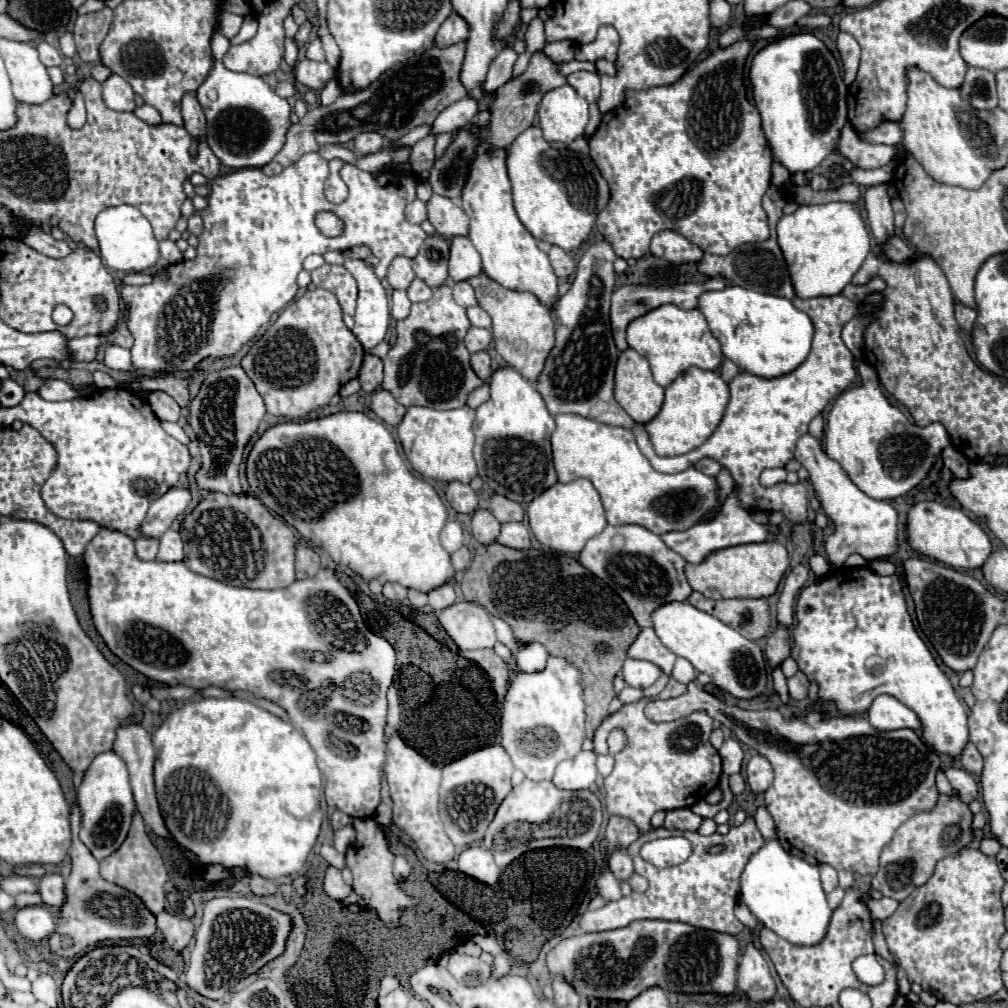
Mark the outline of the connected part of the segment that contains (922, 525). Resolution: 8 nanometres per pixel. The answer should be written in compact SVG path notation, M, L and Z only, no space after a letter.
M920 501L908 513L908 541L920 555L942 561L954 569L980 569L992 555L990 537L962 509L944 507L936 501Z

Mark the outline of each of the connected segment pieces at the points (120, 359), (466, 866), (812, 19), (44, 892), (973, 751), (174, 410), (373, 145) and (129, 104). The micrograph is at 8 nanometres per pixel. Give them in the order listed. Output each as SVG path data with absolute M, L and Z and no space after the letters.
M116 345L106 347L104 365L110 367L110 369L116 369L116 371L132 371L130 351L128 349L122 349L122 347L116 347Z
M470 845L462 849L458 855L458 869L486 885L494 885L500 875L492 853L482 845Z
M825 14L806 15L796 23L800 27L817 28L826 27L832 23L832 19Z
M44 875L40 879L40 895L46 905L62 907L66 903L66 889L62 875Z
M966 743L964 751L962 751L962 755L960 755L960 763L962 763L962 767L964 767L968 773L978 773L978 775L980 775L984 761L982 761L982 755L978 753L978 749L976 749L974 743Z
M154 391L148 395L148 403L160 421L176 423L180 419L180 405L170 395L166 395L162 391Z
M376 131L360 133L360 135L356 135L354 145L356 145L356 151L358 151L360 155L378 153L378 151L380 151L380 147L382 147L382 135L380 135L380 133L376 133Z
M110 75L104 83L104 103L112 111L134 111L134 91L120 75Z

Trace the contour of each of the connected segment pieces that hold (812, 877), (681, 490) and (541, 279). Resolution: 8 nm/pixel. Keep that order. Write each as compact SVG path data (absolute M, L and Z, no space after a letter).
M774 839L766 841L764 847L752 855L740 879L740 901L748 905L764 927L796 947L812 947L824 939L832 909L826 903L826 893L822 891L816 865L786 853Z
M556 415L556 431L552 433L554 469L560 483L574 477L590 479L600 493L604 515L610 525L636 523L656 535L682 531L700 521L700 517L716 507L716 479L702 475L690 467L682 473L664 475L650 467L648 459L638 451L630 429L606 425L582 415Z
M480 147L476 163L472 163L472 175L464 187L462 207L470 217L470 241L482 257L484 273L512 291L528 291L538 297L538 301L554 309L558 303L558 277L554 275L548 255L538 249L536 239L520 223L514 205L512 189L506 173L506 151L486 153L486 147Z

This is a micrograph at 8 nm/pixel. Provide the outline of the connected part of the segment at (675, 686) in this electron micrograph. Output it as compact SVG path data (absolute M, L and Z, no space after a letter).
M670 679L670 683L666 685L666 689L658 695L658 699L670 699L670 697L680 697L682 693L686 693L686 685L682 685L682 683L678 683L676 679Z

